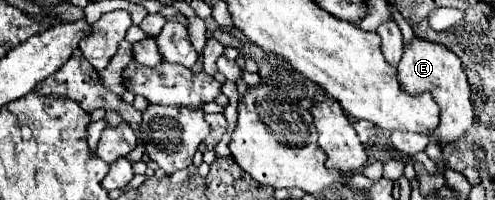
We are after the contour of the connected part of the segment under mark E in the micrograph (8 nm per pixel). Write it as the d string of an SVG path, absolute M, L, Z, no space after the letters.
M414 39L404 47L404 57L398 65L398 81L402 85L402 91L410 95L422 95L430 91L432 99L440 107L440 125L434 129L432 137L440 147L446 147L450 143L456 143L474 123L474 109L472 109L472 89L466 81L466 75L462 71L462 65L458 57L446 49L444 45L430 43L424 39Z

